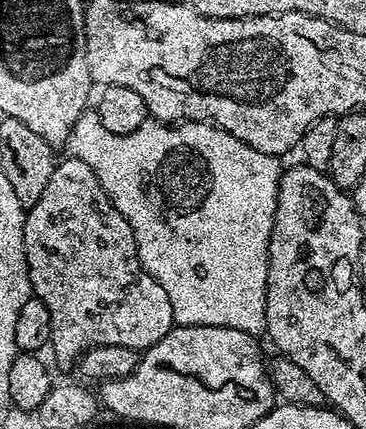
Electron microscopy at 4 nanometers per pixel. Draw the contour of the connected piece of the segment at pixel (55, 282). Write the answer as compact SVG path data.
M76 157L68 158L62 163L60 160L54 166L51 181L47 181L47 189L43 189L39 201L35 201L35 205L26 210L25 224L23 225L23 245L26 247L27 269L30 273L32 294L39 301L43 301L43 305L47 305L47 313L51 313L51 333L48 346L53 347L53 355L61 367L69 367L72 363L74 366L86 351L99 346L123 345L132 351L144 352L146 347L155 345L155 341L167 337L167 333L175 326L171 313L171 297L167 297L163 285L159 285L159 281L155 281L155 277L151 277L147 273L147 269L143 269L135 245L135 233L131 233L131 225L127 225L123 213L119 213L119 209L115 209L115 205L107 197L107 193L103 193L99 177L95 177L95 173L91 173L91 165L87 165L87 161Z

